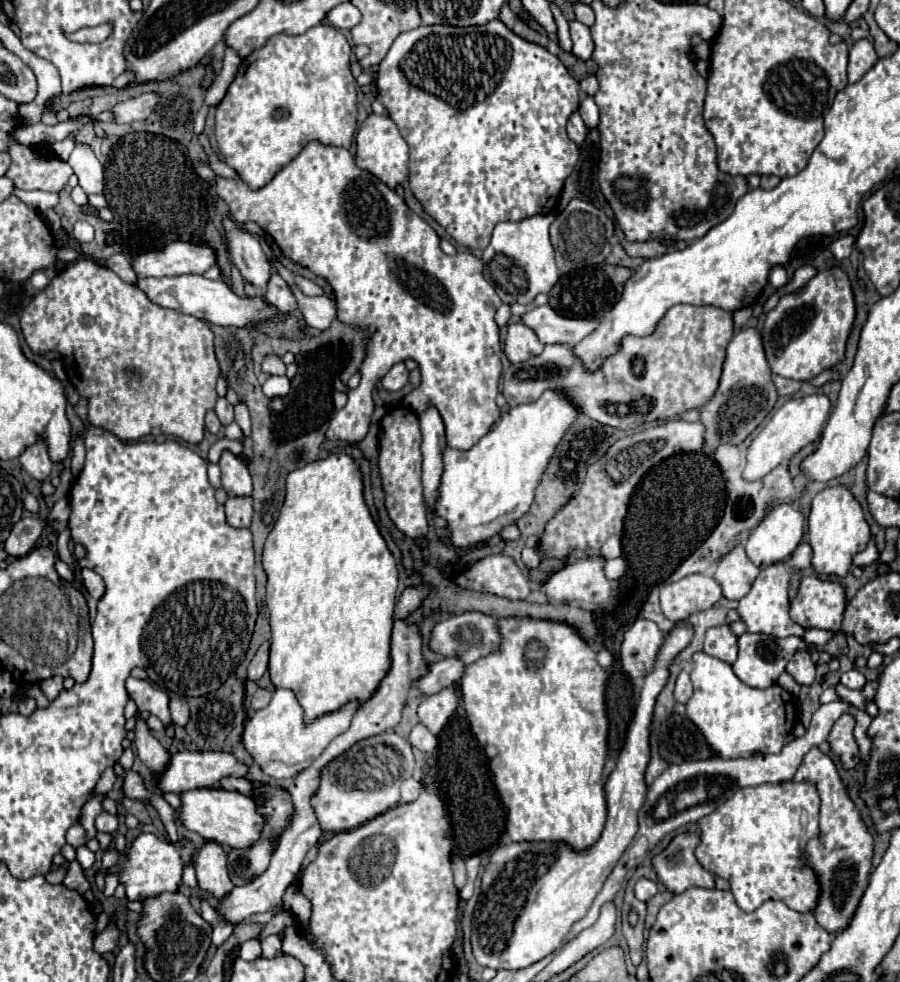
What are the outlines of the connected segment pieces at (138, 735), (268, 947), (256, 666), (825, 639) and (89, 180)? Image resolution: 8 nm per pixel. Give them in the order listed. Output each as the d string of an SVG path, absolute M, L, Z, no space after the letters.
M137 713L137 723L135 723L135 749L139 759L153 771L159 773L167 767L169 753L161 747L161 743L151 735L147 723L139 717Z
M270 935L261 941L262 956L270 959L283 954L282 943L278 935Z
M263 643L259 649L257 649L257 653L255 653L255 657L251 659L251 663L249 663L249 669L247 669L247 677L251 679L251 681L257 681L257 679L261 679L261 675L267 671L267 659L269 659L269 643Z
M807 629L803 635L803 641L815 643L815 645L827 645L835 637L833 631L821 631L821 629Z
M77 143L67 163L79 177L79 185L85 193L103 193L103 165L87 143Z

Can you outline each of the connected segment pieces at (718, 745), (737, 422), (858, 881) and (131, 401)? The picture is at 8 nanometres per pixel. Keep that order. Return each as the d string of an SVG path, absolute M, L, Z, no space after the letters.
M703 651L693 655L693 663L695 663L695 667L691 671L693 695L685 703L685 715L699 727L707 745L713 749L713 757L731 761L731 759L751 759L757 753L779 753L781 747L785 745L789 733L793 731L795 719L797 719L797 711L795 711L791 693L779 685L771 685L767 689L751 689L735 677L729 663L723 663L711 655L705 655Z
M745 327L733 335L727 347L727 359L715 397L701 407L701 421L707 427L705 447L715 449L721 443L743 443L745 437L753 433L755 427L769 415L769 411L775 407L775 401L777 389L771 381L771 369L765 359L761 335L755 327Z
M811 749L797 769L793 781L809 781L819 789L821 795L821 837L807 845L807 861L817 871L821 881L821 897L813 915L821 927L825 927L829 933L837 933L849 925L861 895L867 889L873 837L861 821L857 807L849 799L831 757L823 755L819 749Z
M77 259L75 263L71 263L61 275L57 275L41 293L35 295L35 299L25 307L23 317L21 317L21 331L25 335L27 345L31 347L33 353L47 353L47 351L57 351L63 357L69 381L73 383L73 387L77 389L79 397L87 401L87 423L93 427L101 427L107 433L113 433L115 437L119 437L121 441L137 441L145 435L173 435L179 437L191 445L199 445L205 433L205 425L203 425L203 417L209 409L215 407L217 401L217 379L219 379L219 363L215 359L215 351L213 351L213 333L209 329L209 325L193 315L183 315L179 311L171 311L171 309L163 309L153 305L147 295L135 287L135 285L127 285L121 281L121 277L117 273L113 273L111 269L103 269L97 267L93 259Z

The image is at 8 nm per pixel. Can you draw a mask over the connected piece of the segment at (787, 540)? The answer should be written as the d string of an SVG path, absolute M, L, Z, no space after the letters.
M789 503L777 505L769 515L749 533L745 553L757 567L765 567L785 559L795 551L803 537L803 513Z

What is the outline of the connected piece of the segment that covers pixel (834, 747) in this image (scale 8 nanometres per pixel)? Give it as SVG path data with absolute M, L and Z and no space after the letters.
M843 713L835 721L835 725L829 733L829 739L827 739L831 753L837 757L841 767L847 771L855 769L855 765L859 765L859 761L861 761L859 747L853 737L853 725L855 725L855 719L849 713Z

